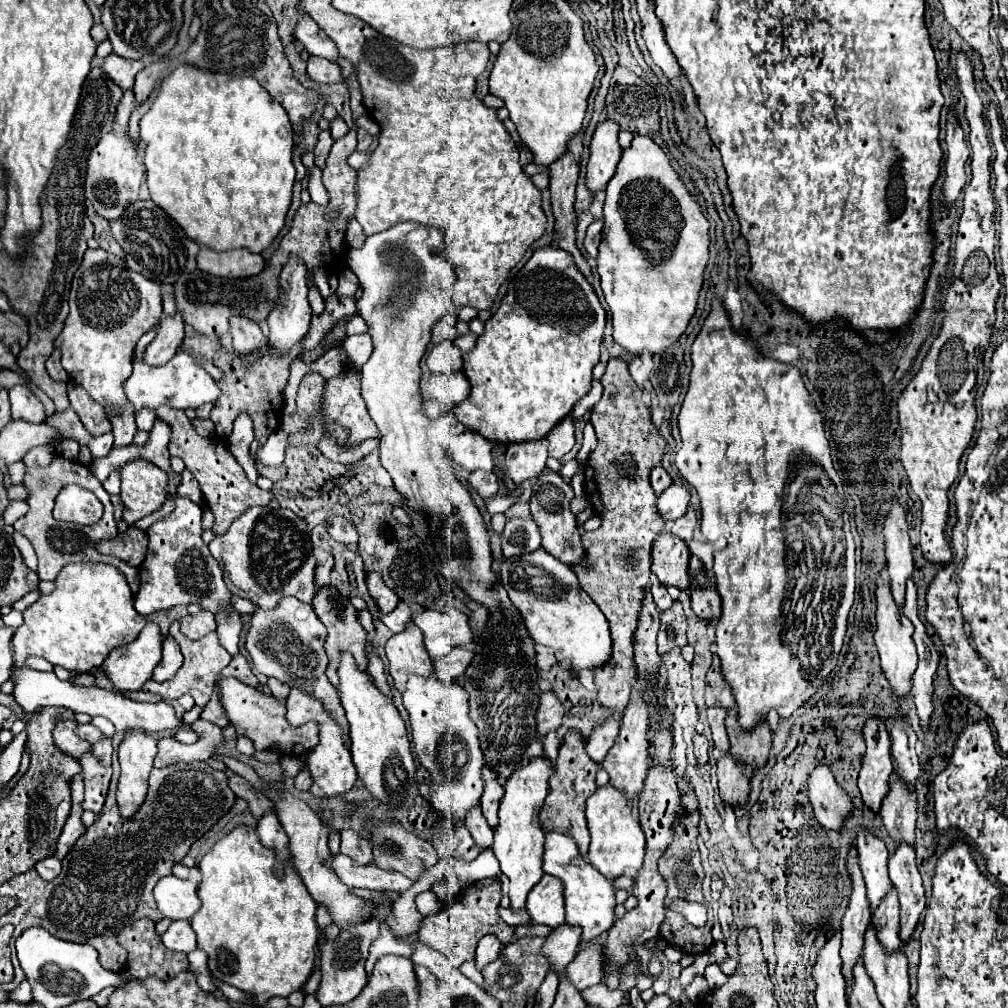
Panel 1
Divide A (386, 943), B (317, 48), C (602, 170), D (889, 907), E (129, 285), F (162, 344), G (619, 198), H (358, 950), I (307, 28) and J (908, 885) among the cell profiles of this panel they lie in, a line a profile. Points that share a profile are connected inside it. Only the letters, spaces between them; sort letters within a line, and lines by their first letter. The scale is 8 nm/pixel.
A
B I
C
D
E
F
G
H
J

